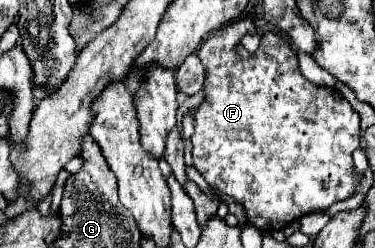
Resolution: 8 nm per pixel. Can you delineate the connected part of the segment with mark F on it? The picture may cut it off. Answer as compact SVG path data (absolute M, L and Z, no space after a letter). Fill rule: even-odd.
M249 18L239 20L235 24L229 24L221 30L217 30L217 32L213 32L197 52L197 56L201 58L207 74L205 74L205 100L193 110L193 116L195 116L195 132L193 132L193 138L191 138L191 142L193 142L193 166L203 174L207 184L215 186L217 190L229 194L235 202L243 204L243 208L247 212L247 220L249 220L251 226L255 226L263 232L273 232L273 230L281 230L281 228L289 226L299 216L305 216L305 214L311 214L311 212L323 212L331 204L335 204L339 200L345 200L347 196L351 196L355 192L355 188L359 184L359 178L353 176L353 152L359 148L359 114L351 108L351 104L335 88L321 88L321 86L311 84L307 78L303 78L303 74L299 72L299 66L297 66L295 50L289 46L289 42L285 42L277 34L271 34L271 32L263 34L259 50L249 60L243 60L235 52L235 46L239 44L239 40L245 34L253 34L253 32L255 32L253 20L249 20Z

